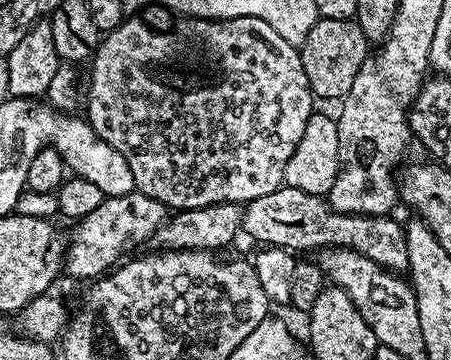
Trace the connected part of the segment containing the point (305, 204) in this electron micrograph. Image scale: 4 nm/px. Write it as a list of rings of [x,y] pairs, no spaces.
[[[282,186],[271,194],[263,194],[263,198],[249,201],[241,214],[241,232],[258,240],[258,245],[288,248],[294,254],[323,248],[350,248],[391,272],[401,274],[409,267],[405,230],[393,218],[336,212],[326,197],[307,194],[298,188]]]

